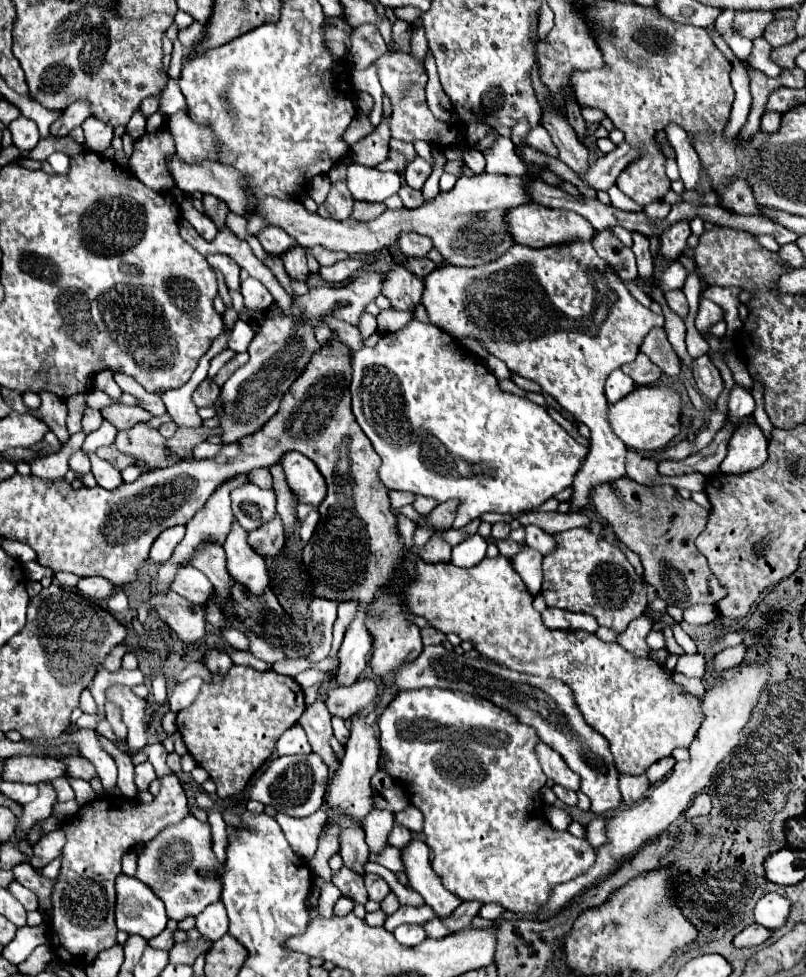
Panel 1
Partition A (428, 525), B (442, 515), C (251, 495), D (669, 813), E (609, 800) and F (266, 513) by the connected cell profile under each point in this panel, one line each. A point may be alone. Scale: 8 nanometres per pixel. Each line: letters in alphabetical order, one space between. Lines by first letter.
A B
C F
D
E

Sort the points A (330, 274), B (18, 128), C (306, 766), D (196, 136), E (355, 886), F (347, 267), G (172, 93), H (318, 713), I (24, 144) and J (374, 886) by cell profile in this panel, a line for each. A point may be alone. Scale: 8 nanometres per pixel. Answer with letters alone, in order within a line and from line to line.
A F
B I
C
D
E
G
H
J

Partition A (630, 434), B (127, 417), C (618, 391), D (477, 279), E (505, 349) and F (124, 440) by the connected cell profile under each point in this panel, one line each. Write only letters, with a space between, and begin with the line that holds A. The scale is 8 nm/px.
A
B
C
D E
F

